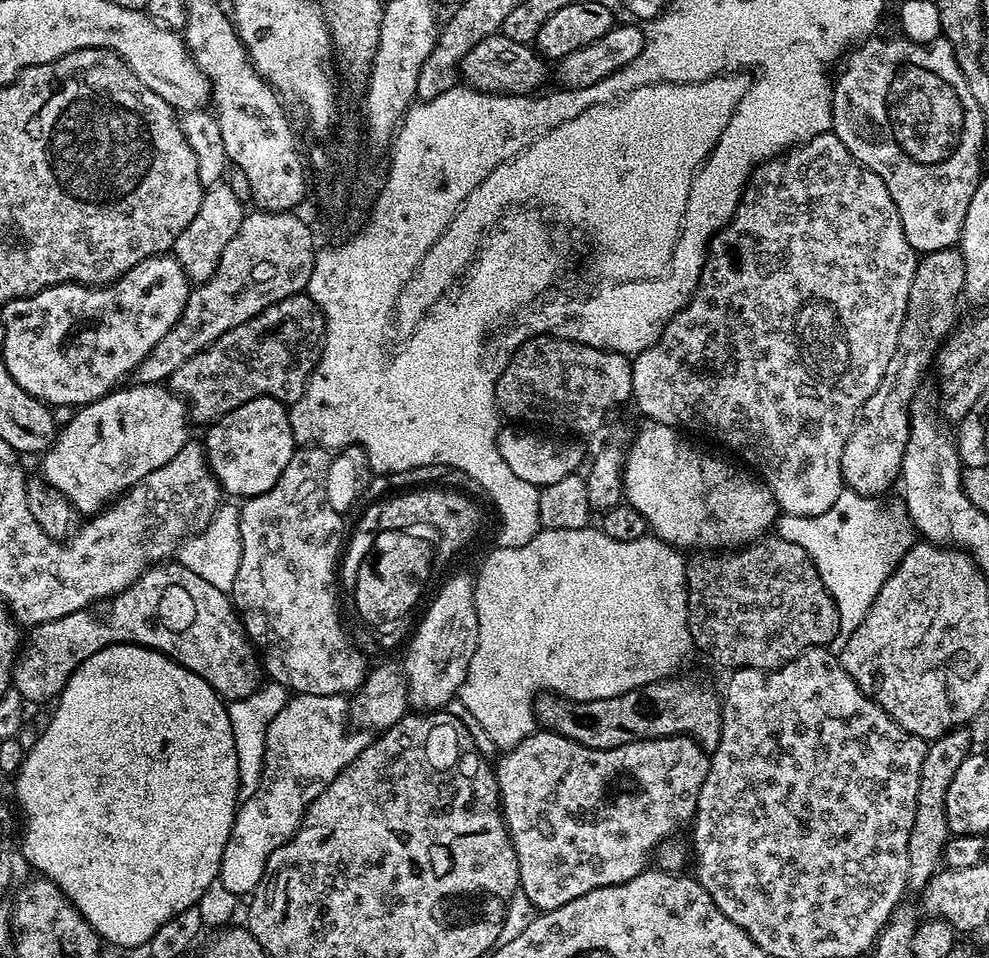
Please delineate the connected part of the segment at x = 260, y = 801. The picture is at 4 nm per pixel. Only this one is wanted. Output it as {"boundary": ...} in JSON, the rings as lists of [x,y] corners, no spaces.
{"boundary":[[[296,694],[278,710],[274,722],[270,722],[260,785],[258,790],[247,793],[237,807],[226,850],[222,850],[218,883],[226,886],[230,894],[244,898],[255,892],[266,870],[266,862],[270,862],[270,854],[300,829],[304,809],[312,805],[314,798],[318,798],[362,750],[366,750],[369,733],[350,727],[349,703],[348,696]]]}

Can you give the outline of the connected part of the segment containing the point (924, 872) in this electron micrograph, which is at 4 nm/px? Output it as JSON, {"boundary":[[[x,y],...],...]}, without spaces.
{"boundary":[[[963,727],[953,728],[946,735],[928,744],[922,758],[922,774],[918,774],[918,798],[914,806],[914,826],[910,826],[910,846],[906,846],[906,874],[909,889],[919,890],[930,882],[930,878],[941,867],[944,847],[949,838],[946,822],[946,790],[950,790],[950,781],[962,766],[972,744]]]}

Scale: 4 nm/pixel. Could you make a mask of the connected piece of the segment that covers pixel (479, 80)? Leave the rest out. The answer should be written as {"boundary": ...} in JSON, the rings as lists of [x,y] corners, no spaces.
{"boundary":[[[503,34],[487,36],[466,54],[458,72],[463,83],[477,92],[495,92],[498,96],[530,96],[541,91],[544,79],[549,79],[550,68],[545,57],[535,47],[510,42]]]}

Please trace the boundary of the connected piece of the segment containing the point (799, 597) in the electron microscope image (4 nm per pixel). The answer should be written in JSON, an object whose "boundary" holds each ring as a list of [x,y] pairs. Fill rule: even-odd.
{"boundary":[[[765,534],[735,550],[700,550],[687,557],[688,625],[690,638],[716,664],[727,670],[763,668],[771,670],[798,658],[807,648],[831,645],[838,634],[838,610],[826,590],[814,562],[794,542]]]}

